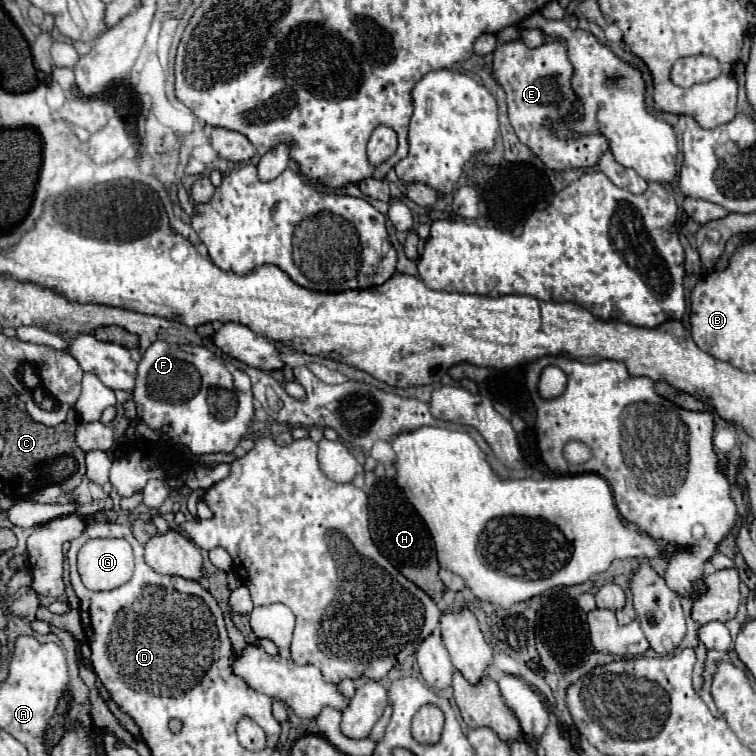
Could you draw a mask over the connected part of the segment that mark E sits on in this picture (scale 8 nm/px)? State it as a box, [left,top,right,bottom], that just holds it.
[493,40,609,170]

